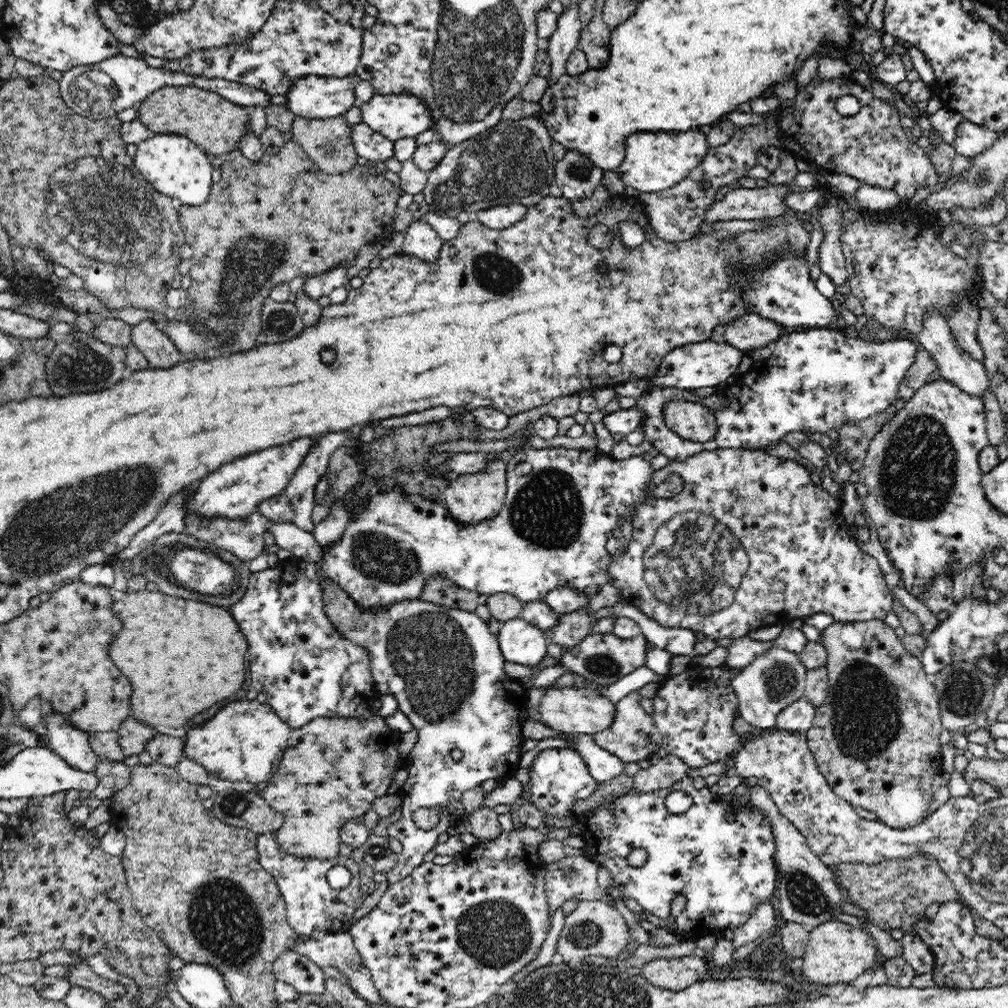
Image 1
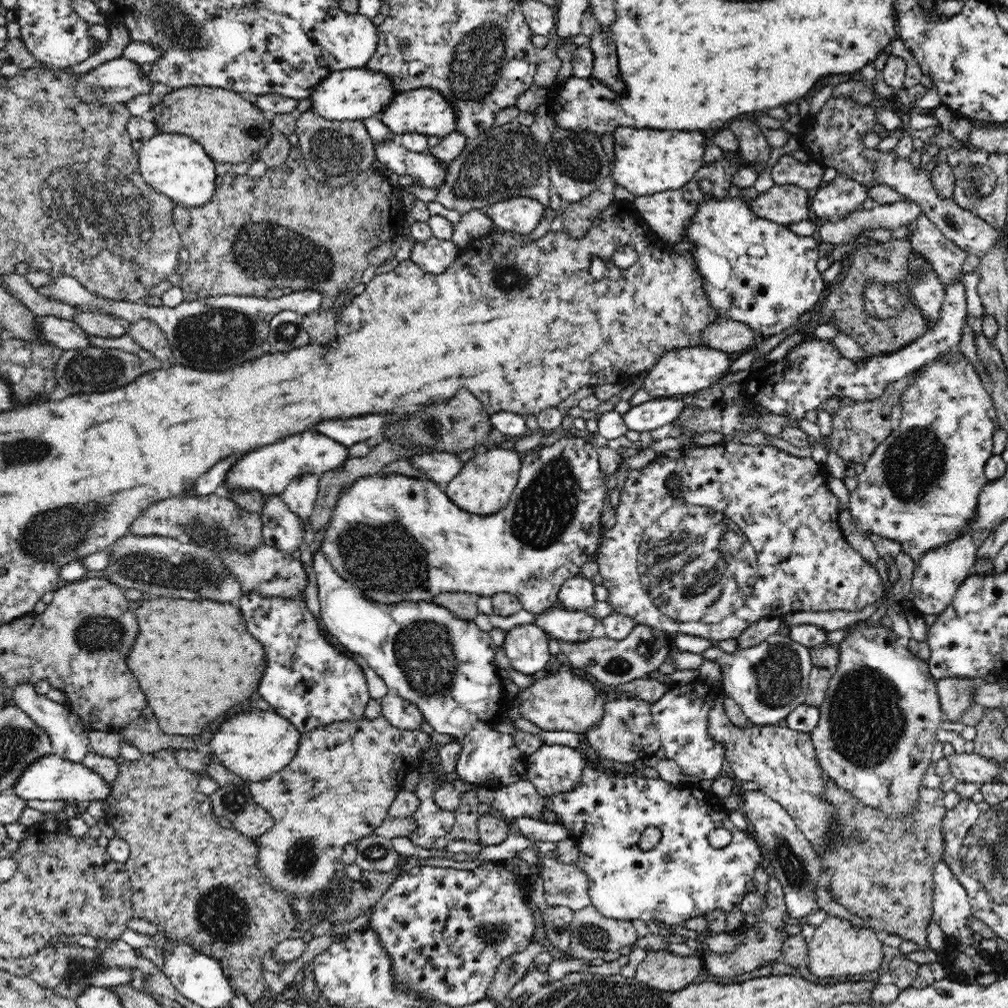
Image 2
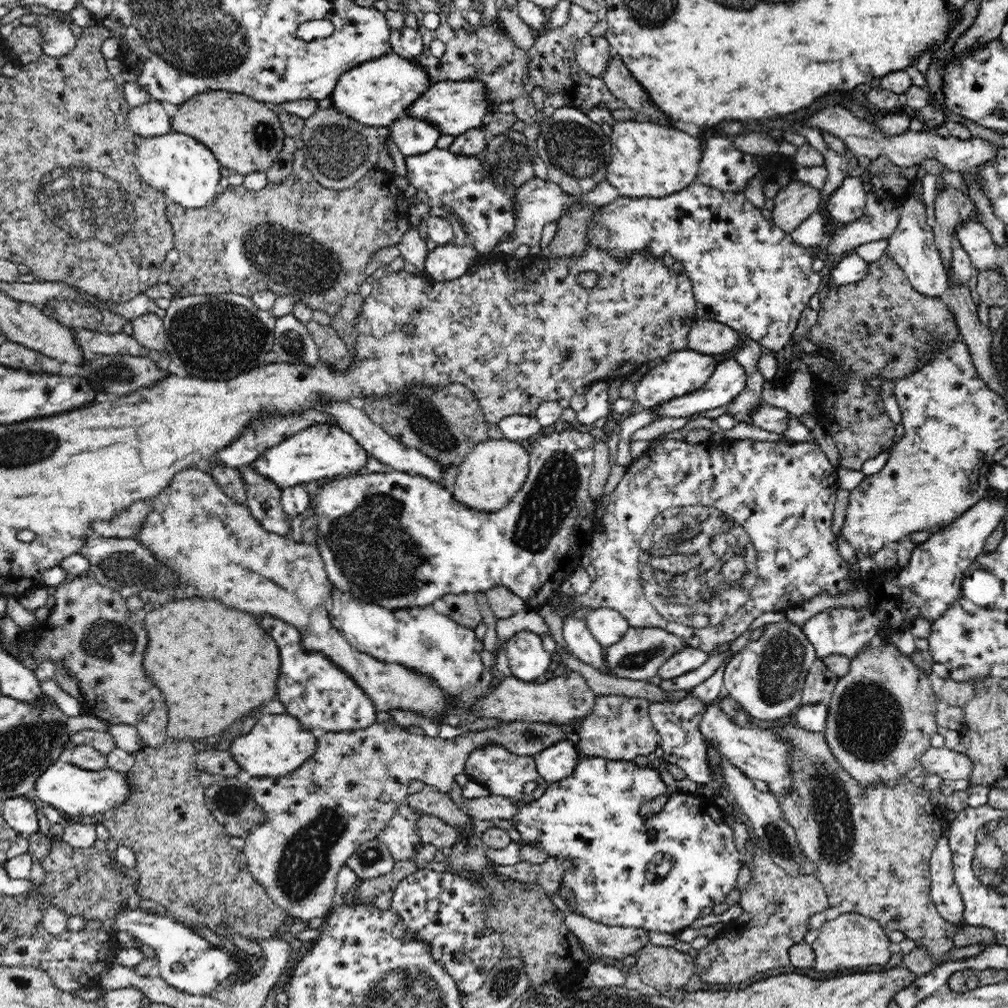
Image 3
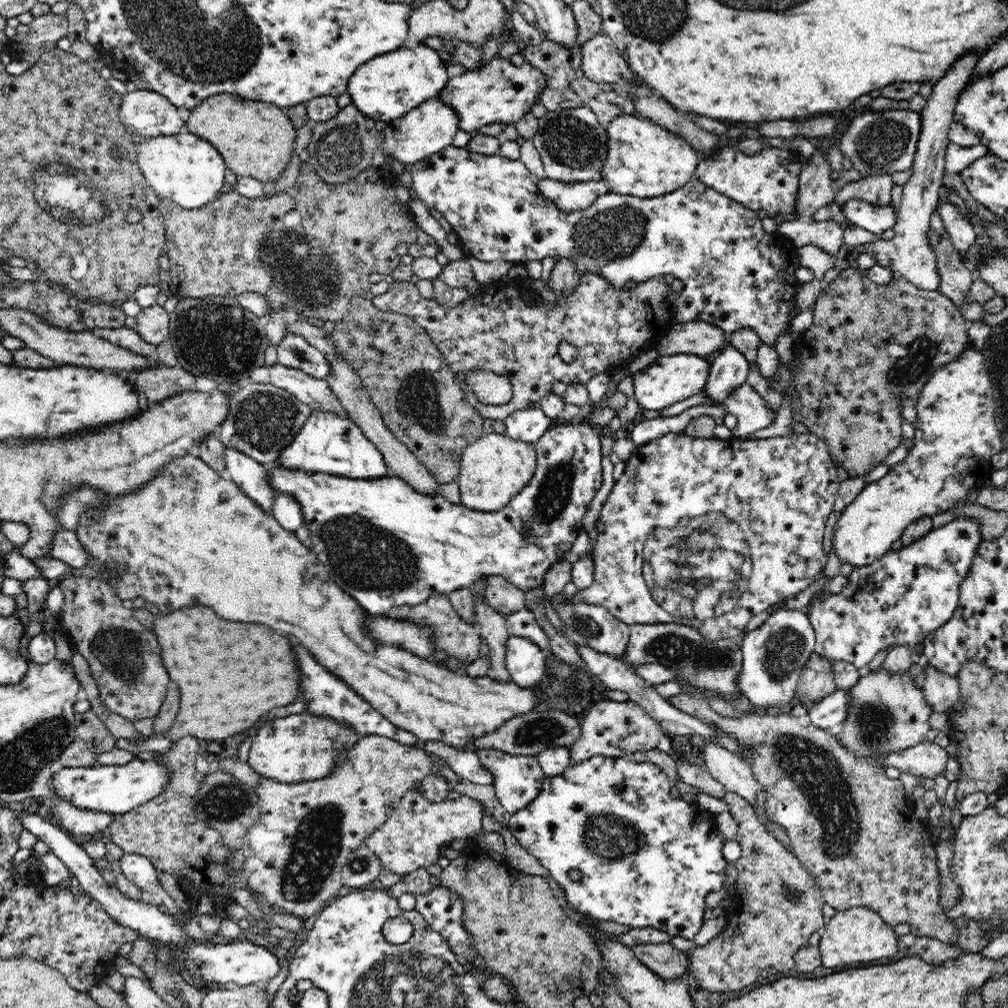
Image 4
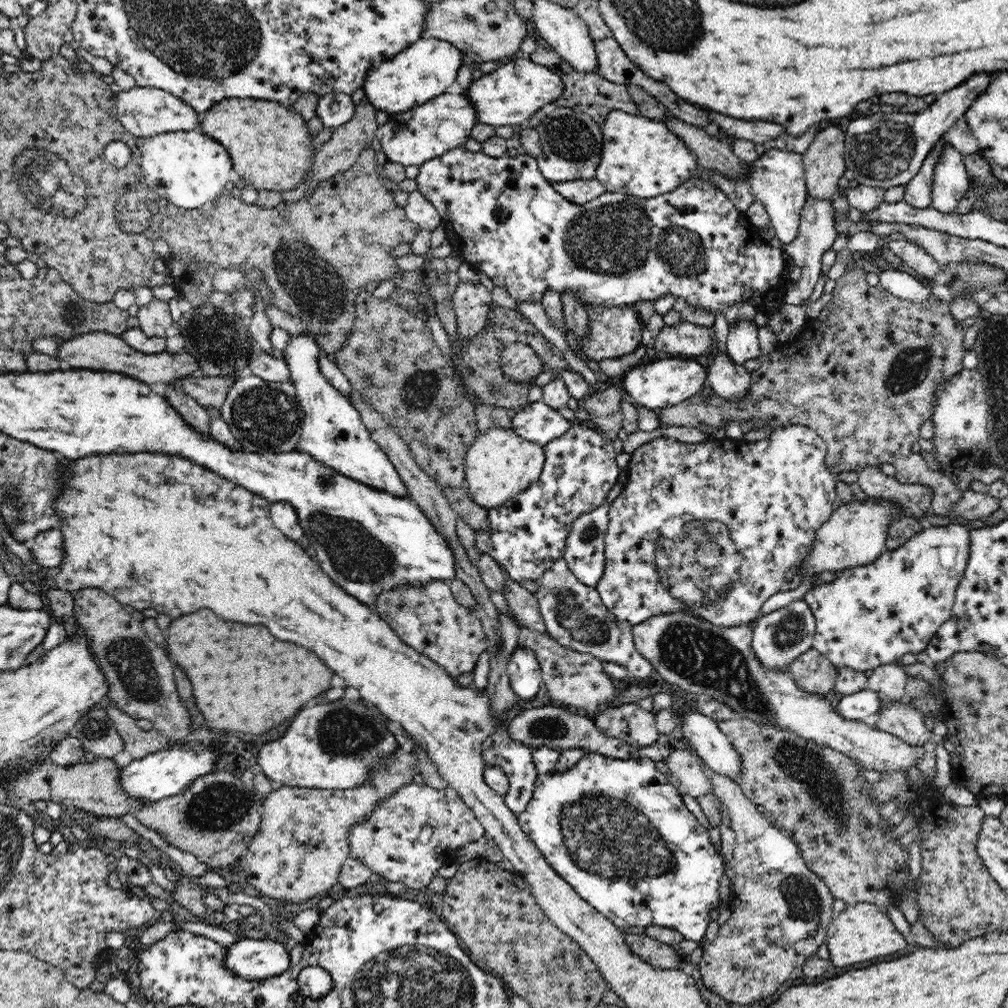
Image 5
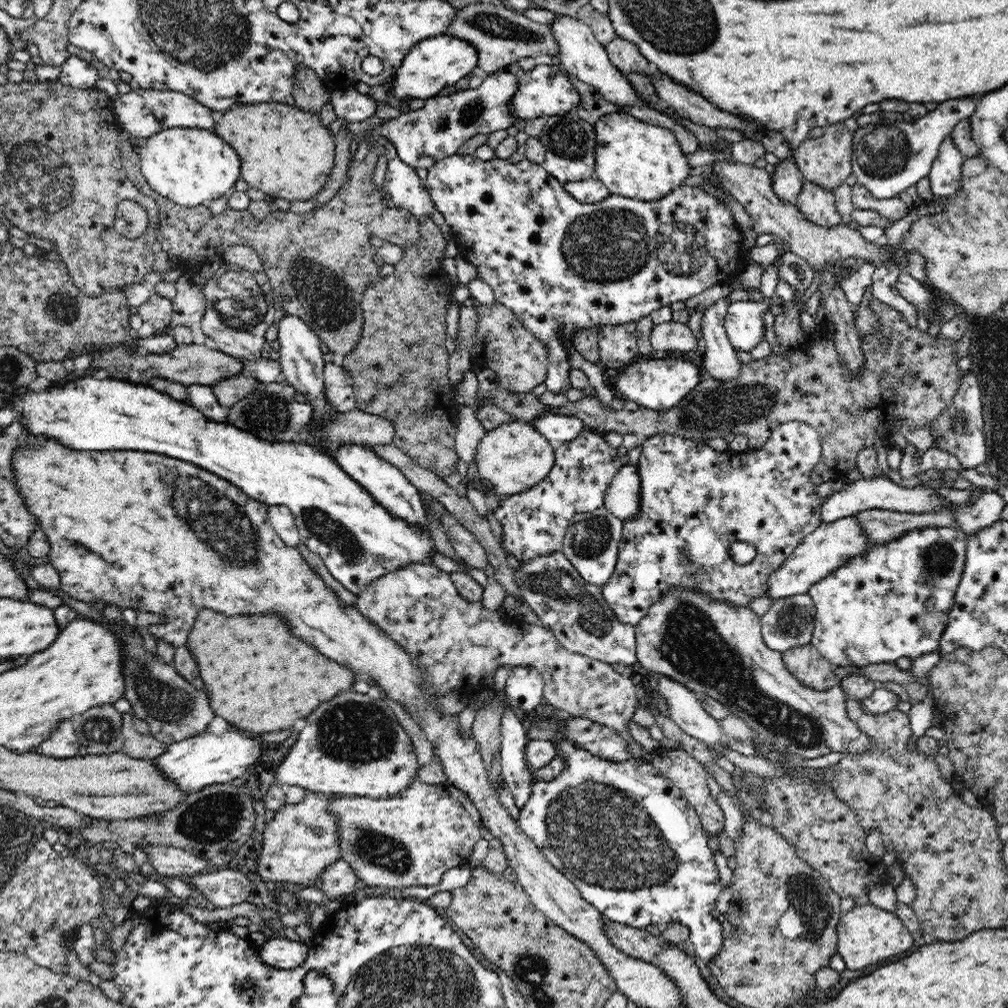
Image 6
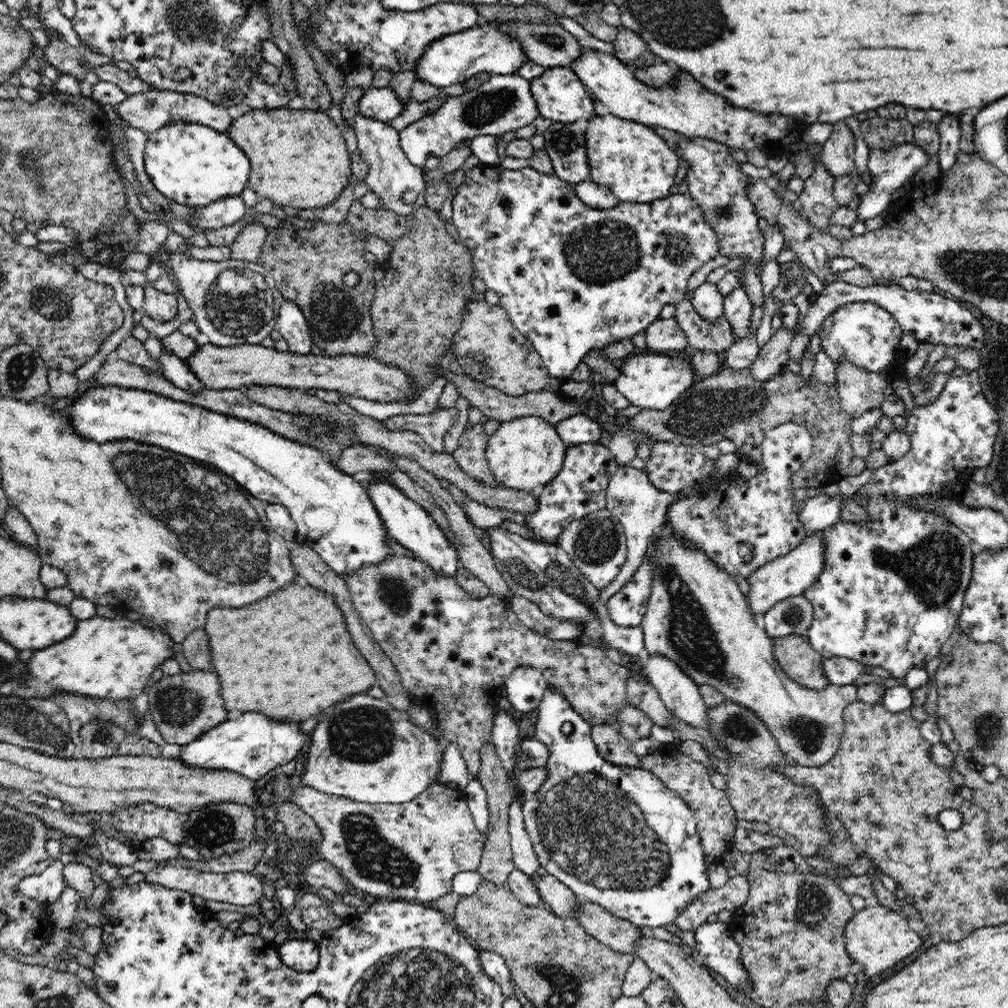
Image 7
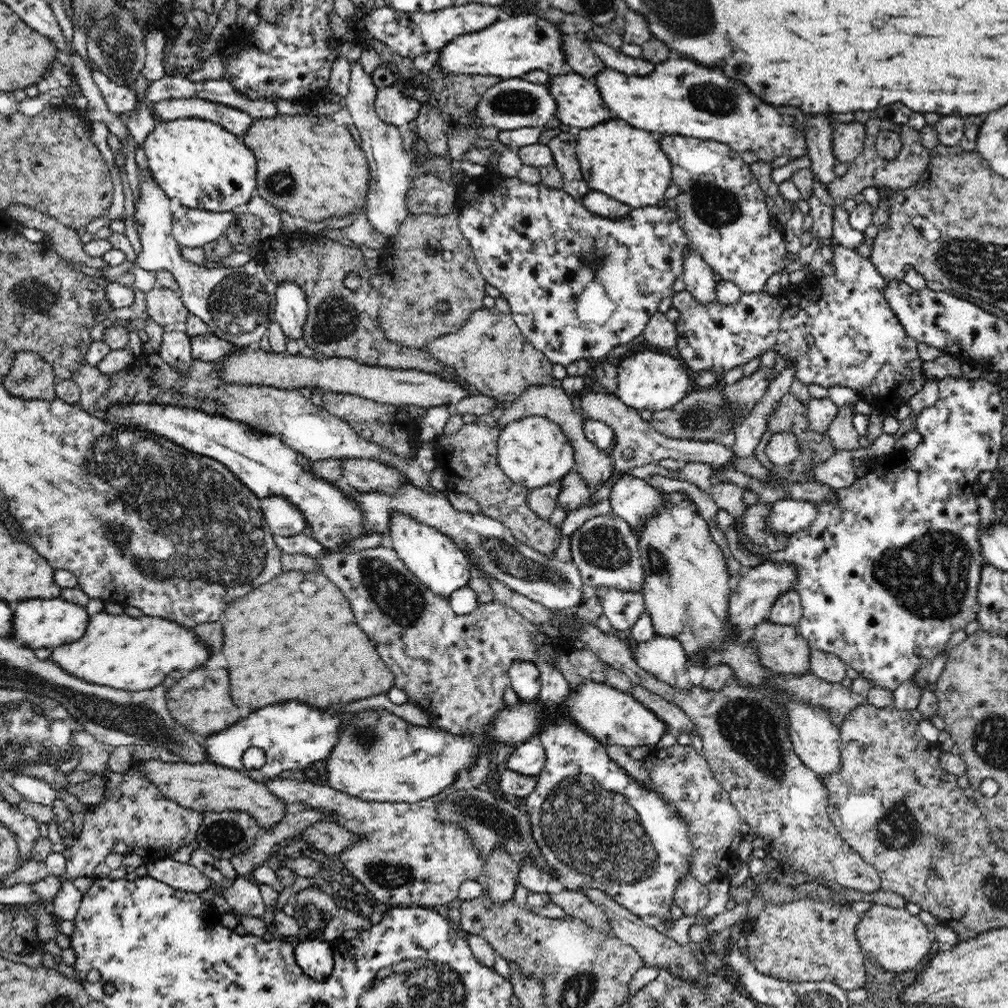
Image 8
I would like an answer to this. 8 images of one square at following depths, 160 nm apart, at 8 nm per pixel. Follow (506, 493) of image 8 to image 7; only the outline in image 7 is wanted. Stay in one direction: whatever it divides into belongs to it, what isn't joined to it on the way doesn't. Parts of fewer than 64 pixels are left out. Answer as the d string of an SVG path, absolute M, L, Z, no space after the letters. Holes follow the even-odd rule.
M471 424L459 438L457 449L452 456L460 465L462 471L470 475L472 479L480 481L490 487L502 487L502 484L494 480L486 460L485 450L489 435L484 432L482 424Z

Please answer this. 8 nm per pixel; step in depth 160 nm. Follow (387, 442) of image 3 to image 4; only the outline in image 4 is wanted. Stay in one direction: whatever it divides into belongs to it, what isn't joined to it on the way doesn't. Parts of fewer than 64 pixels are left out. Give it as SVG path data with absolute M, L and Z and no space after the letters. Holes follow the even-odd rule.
M280 362L269 367L269 375L274 386L294 395L311 409L335 412L338 416L348 417L340 399L332 393L325 379L314 378L300 369L288 368Z

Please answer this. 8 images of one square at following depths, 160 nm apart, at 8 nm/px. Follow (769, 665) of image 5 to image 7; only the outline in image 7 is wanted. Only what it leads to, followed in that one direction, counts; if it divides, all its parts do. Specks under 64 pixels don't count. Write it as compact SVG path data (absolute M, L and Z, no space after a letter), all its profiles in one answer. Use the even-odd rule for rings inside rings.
M804 595L790 596L777 602L764 615L765 632L770 639L789 635L807 635L812 625L814 609Z

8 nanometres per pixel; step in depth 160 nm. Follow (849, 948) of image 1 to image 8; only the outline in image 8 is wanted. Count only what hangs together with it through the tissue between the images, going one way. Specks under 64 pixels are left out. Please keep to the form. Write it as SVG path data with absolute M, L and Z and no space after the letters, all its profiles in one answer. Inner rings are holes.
M877 903L861 917L856 929L856 940L864 953L874 956L884 970L903 972L920 964L930 954L933 935L932 930L917 915L909 914L905 908L891 908Z

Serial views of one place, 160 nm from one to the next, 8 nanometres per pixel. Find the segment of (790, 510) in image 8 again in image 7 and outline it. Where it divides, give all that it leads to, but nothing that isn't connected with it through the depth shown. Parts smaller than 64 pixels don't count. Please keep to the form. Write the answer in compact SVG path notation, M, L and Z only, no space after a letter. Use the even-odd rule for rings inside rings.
M820 494L799 502L798 519L800 524L804 525L804 529L813 533L824 530L841 520L840 508L842 508L840 497Z

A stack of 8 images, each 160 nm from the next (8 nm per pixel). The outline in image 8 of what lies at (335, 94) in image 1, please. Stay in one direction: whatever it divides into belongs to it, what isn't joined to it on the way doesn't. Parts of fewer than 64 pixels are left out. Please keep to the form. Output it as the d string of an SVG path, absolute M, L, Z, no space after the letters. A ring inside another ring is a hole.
M539 16L498 19L484 30L457 36L439 50L437 65L444 74L480 74L509 79L523 77L533 70L544 70L550 78L570 72L565 68L561 30Z

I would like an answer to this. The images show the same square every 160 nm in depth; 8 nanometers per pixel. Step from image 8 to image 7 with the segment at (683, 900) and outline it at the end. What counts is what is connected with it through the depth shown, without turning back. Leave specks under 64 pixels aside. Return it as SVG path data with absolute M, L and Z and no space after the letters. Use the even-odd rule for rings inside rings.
M743 873L730 877L720 888L710 888L702 892L696 900L686 907L684 913L675 918L680 930L694 930L706 923L712 914L718 915L723 910L734 912L746 904L749 893L749 882Z

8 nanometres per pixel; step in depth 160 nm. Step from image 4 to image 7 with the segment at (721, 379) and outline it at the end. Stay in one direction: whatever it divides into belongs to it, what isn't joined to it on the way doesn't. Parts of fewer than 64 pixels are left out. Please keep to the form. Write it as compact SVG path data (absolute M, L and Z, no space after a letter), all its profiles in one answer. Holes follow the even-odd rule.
M741 287L724 296L723 314L729 320L728 324L731 324L736 341L746 338L746 334L750 332L753 307L750 297Z

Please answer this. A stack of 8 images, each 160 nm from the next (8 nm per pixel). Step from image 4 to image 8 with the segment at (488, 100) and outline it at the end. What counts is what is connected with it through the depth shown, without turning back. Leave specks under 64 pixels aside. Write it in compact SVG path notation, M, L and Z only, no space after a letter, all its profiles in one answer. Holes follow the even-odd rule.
M568 72L550 78L547 87L556 101L555 122L567 124L572 127L574 132L579 129L595 127L597 124L613 118L599 93L599 88L596 88L591 78Z

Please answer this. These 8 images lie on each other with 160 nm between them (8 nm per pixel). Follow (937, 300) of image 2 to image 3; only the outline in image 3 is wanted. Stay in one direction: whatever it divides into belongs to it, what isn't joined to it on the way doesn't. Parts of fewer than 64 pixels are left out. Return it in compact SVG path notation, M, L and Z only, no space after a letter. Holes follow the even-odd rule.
M911 192L900 200L900 221L894 234L886 239L886 252L894 263L898 264L907 275L912 288L924 296L944 298L949 288L949 275L944 269L944 262L935 245L933 229L926 217L926 206L922 196L915 196Z

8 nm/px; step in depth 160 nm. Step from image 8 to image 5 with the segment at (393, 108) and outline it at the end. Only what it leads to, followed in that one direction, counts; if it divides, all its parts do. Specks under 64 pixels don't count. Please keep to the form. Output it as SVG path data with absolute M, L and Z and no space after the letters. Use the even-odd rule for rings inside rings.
M346 92L328 93L319 97L316 114L326 127L337 127L351 120L355 106Z

